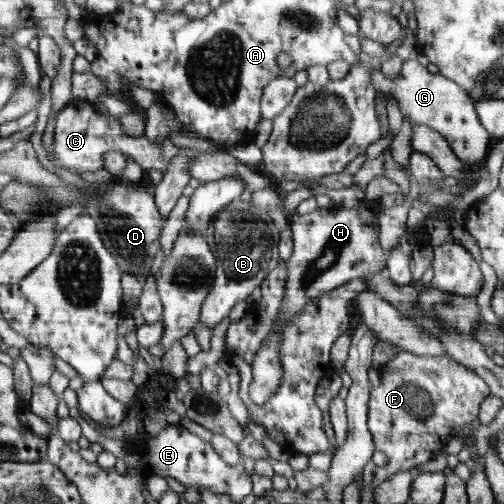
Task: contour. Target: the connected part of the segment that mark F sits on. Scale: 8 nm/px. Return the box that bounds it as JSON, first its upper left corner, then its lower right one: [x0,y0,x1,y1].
[369,350,491,474]

